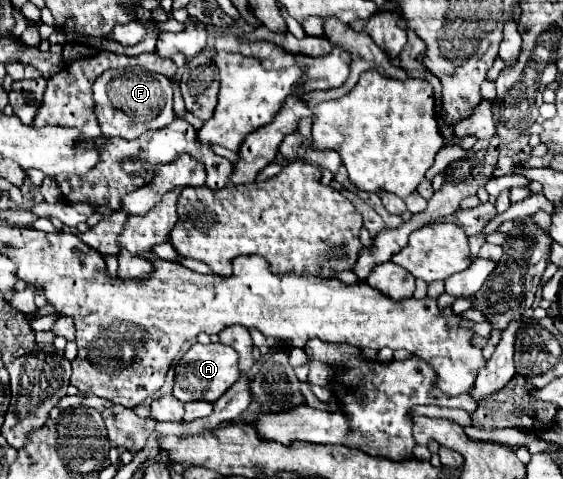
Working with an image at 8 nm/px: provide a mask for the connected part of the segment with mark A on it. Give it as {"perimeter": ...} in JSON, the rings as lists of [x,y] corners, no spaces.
{"perimeter":[[[193,344],[191,350],[179,360],[175,366],[175,398],[181,402],[193,402],[193,400],[207,400],[215,402],[219,400],[239,378],[237,370],[237,352],[231,346],[225,344]]]}

